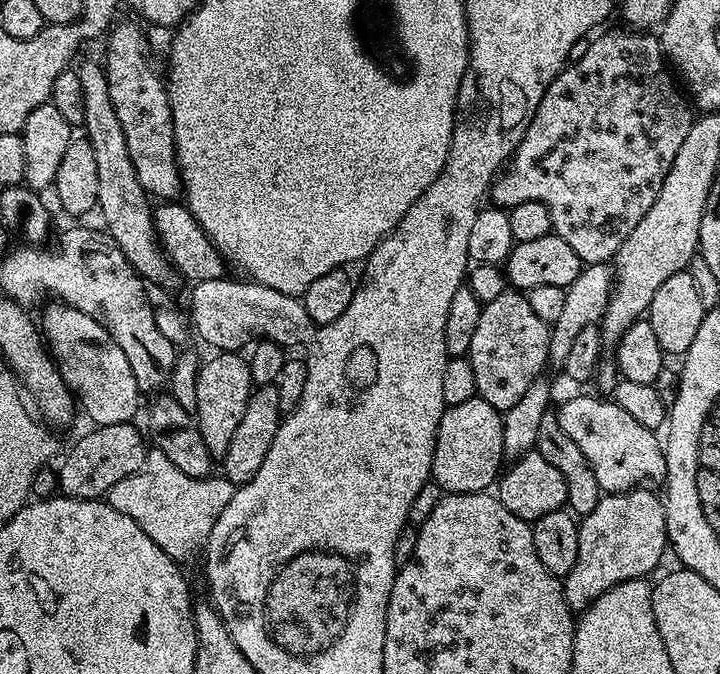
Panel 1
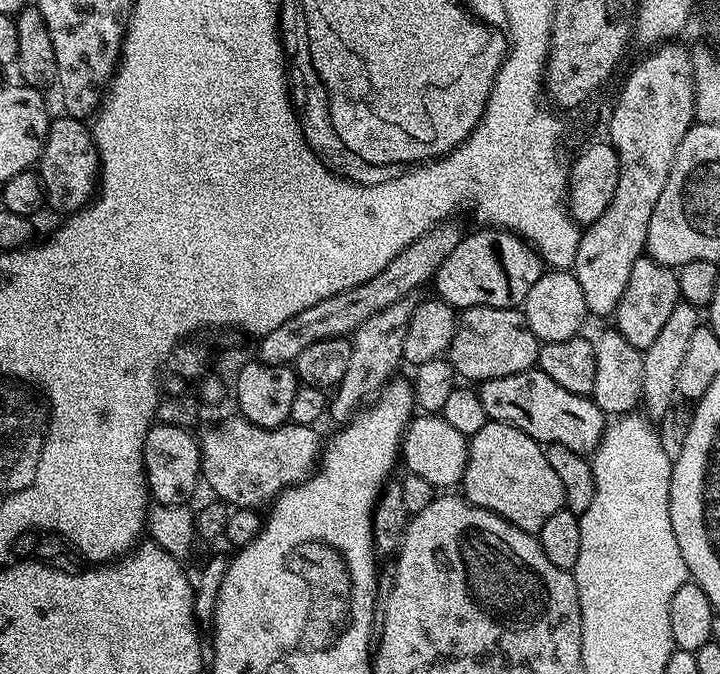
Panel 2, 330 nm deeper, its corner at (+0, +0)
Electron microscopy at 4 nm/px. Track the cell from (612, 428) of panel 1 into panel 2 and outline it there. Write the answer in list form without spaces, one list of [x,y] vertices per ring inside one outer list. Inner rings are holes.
[[[539,370],[485,380],[478,391],[489,420],[512,424],[545,446],[570,446],[570,450],[579,456],[588,456],[595,453],[604,437],[606,417],[595,400],[591,396],[579,396],[570,390],[562,390],[554,378],[546,378],[546,374]]]

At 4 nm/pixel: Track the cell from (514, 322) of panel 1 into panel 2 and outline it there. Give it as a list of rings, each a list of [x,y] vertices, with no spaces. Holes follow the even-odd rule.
[[[465,308],[459,313],[456,322],[456,333],[450,342],[446,359],[452,363],[457,377],[468,382],[483,382],[494,378],[506,378],[510,374],[531,372],[537,367],[540,359],[541,341],[530,330],[523,311],[515,308]]]

